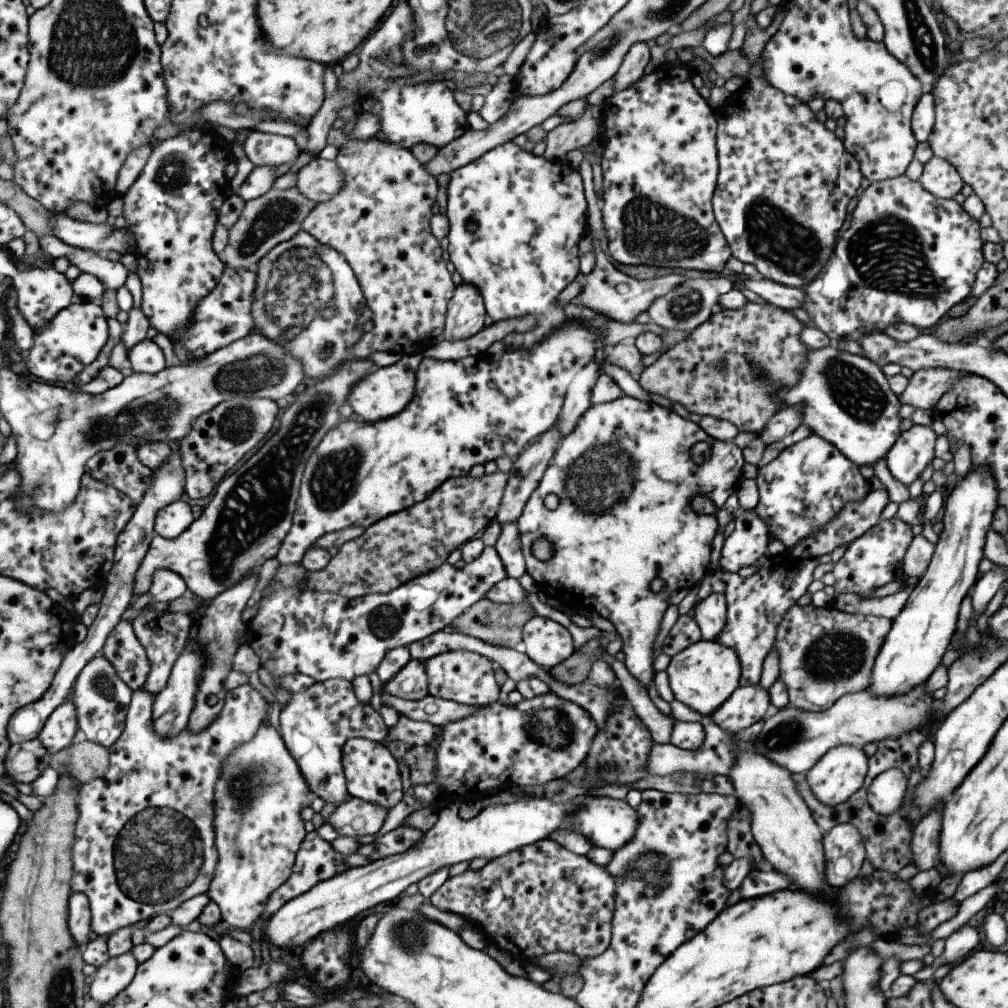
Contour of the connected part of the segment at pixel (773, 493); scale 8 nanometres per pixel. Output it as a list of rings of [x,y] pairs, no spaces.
[[[811,433],[781,450],[777,458],[765,466],[757,467],[754,482],[758,492],[754,512],[767,526],[768,535],[773,535],[772,540],[778,540],[787,550],[807,536],[815,536],[827,522],[835,520],[845,504],[863,502],[871,491],[868,480],[863,479],[855,464]]]

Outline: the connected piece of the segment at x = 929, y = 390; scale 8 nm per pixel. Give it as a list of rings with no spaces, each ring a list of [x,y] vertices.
[[[925,368],[913,372],[905,390],[898,396],[900,405],[933,412],[941,396],[959,380],[957,370]]]

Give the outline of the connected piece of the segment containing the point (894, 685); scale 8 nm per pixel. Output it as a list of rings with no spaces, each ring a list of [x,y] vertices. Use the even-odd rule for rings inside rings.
[[[970,468],[959,483],[951,487],[950,494],[943,504],[943,530],[935,542],[935,550],[931,562],[927,564],[923,576],[917,580],[915,588],[911,590],[903,610],[891,621],[891,628],[883,640],[883,644],[875,656],[869,686],[865,692],[873,696],[901,696],[911,692],[929,678],[930,674],[940,665],[943,654],[950,647],[950,640],[956,630],[956,622],[960,603],[979,576],[979,560],[983,559],[983,544],[985,534],[990,528],[991,520],[997,507],[997,492],[993,476],[983,468]]]

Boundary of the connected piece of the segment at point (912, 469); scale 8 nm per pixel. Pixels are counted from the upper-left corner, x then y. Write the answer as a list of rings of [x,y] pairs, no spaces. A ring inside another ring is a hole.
[[[913,425],[900,432],[884,457],[891,478],[909,487],[934,459],[935,439],[928,425]]]

